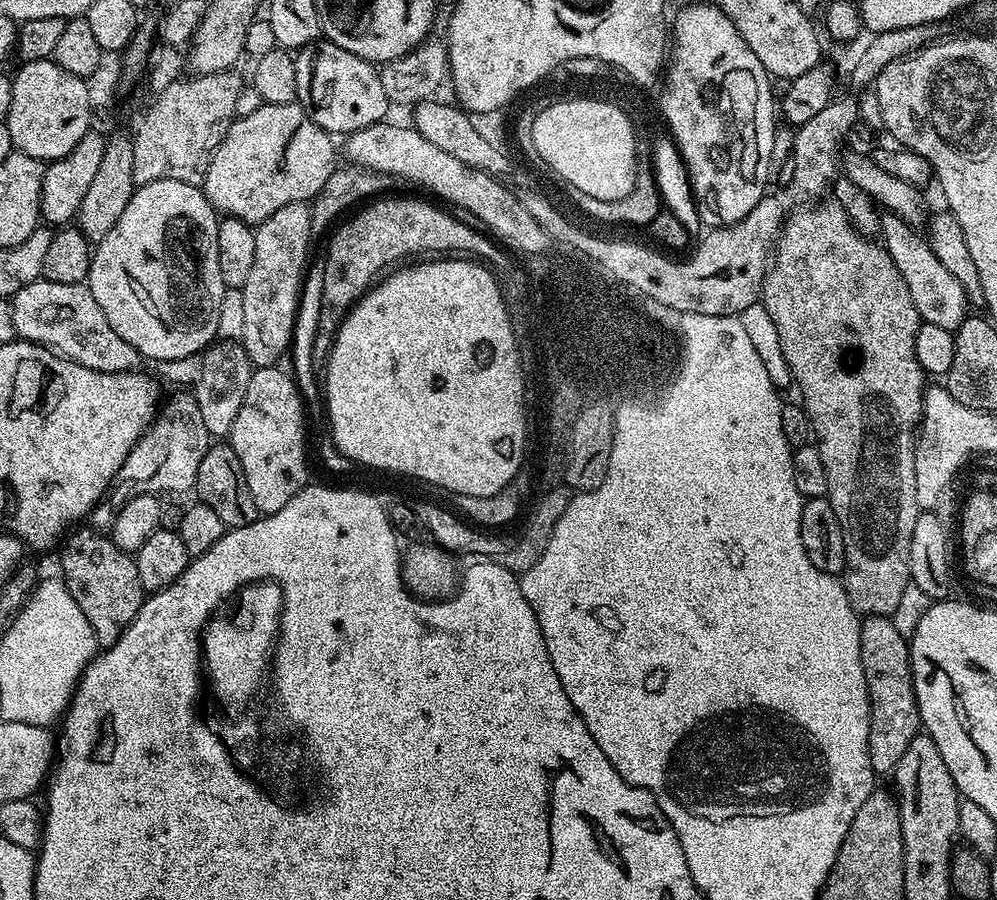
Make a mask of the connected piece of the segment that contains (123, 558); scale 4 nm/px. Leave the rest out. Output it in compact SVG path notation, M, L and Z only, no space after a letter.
M91 526L77 527L67 537L63 548L59 575L66 590L70 590L74 602L78 602L82 614L86 614L97 645L101 649L114 646L114 642L118 642L120 635L130 626L146 599L133 553L123 552L112 541L111 535L96 532Z

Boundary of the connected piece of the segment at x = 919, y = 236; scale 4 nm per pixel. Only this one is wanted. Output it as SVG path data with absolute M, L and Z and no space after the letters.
M886 210L881 216L880 236L884 249L890 254L894 266L898 266L898 274L902 274L902 282L906 282L906 290L910 290L914 310L918 310L921 321L930 326L942 326L942 330L950 330L953 334L957 332L962 322L970 315L968 295L966 290L962 290L962 282L958 282L958 278L954 278L954 274L950 274L950 270L946 270L946 266L938 262L938 254L934 254L934 250L929 246L925 233Z

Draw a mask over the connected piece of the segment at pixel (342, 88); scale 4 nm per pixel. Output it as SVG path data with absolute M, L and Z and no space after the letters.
M321 38L315 44L307 44L295 53L294 82L296 100L306 111L308 117L323 132L351 134L371 124L379 124L390 109L386 90L382 90L377 65L342 50L342 46L333 44L327 38Z

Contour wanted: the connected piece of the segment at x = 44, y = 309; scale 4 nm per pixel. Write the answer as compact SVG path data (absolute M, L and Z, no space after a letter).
M41 278L30 282L30 286L22 286L18 294L11 296L10 303L12 326L19 339L50 348L90 370L131 372L141 367L140 352L134 350L130 342L122 342L122 338L118 338L114 326L106 322L102 306L94 302L94 294L90 294L87 283L67 284Z

